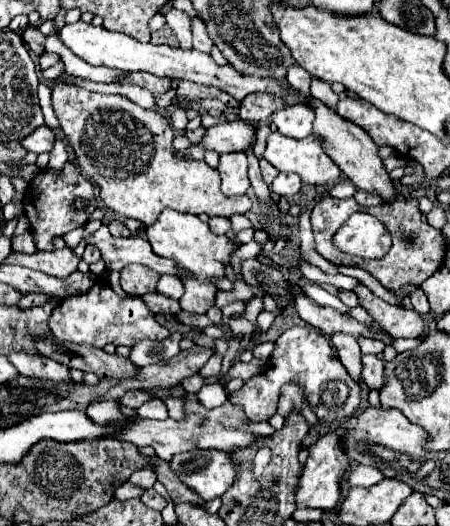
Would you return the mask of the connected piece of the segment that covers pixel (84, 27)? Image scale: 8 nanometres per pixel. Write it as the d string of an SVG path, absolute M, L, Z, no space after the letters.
M79 20L75 24L65 24L59 32L59 38L73 54L77 54L81 60L85 60L91 66L107 66L107 68L125 70L125 72L143 70L143 72L151 72L155 76L167 76L171 80L177 78L177 80L191 80L191 82L203 84L203 86L217 86L237 100L243 100L247 94L253 94L253 92L271 92L275 96L283 96L283 100L287 100L287 104L297 102L297 94L291 88L283 90L275 80L269 80L269 78L241 76L231 64L217 66L209 54L201 54L197 50L157 46L151 42L143 44L143 42L139 42L127 34L113 32L113 30L107 30L103 26L85 24L83 20Z

